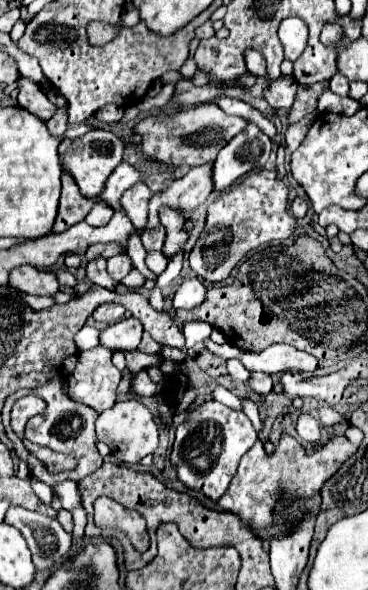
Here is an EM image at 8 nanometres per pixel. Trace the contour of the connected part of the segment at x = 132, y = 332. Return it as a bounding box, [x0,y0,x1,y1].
[100,318,142,350]

